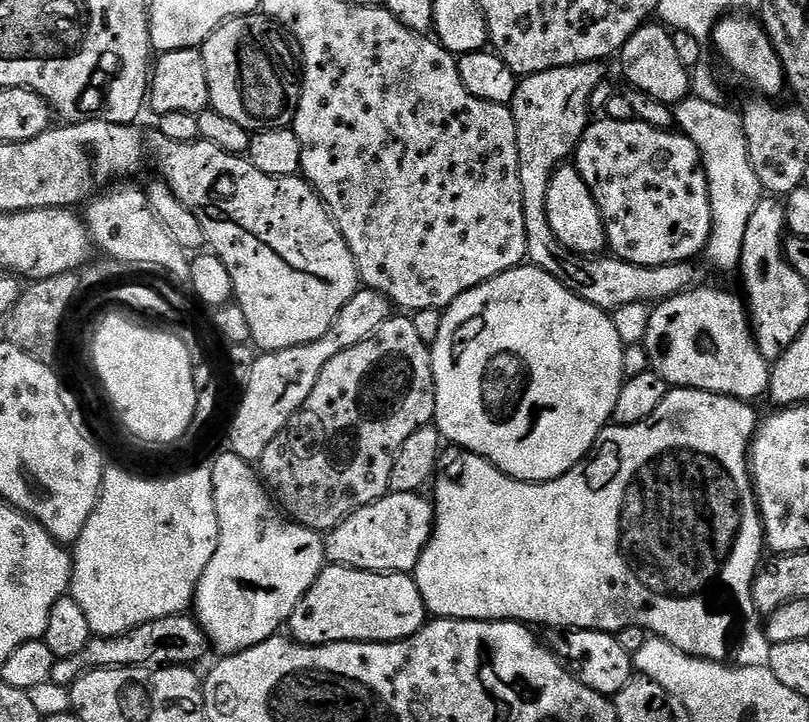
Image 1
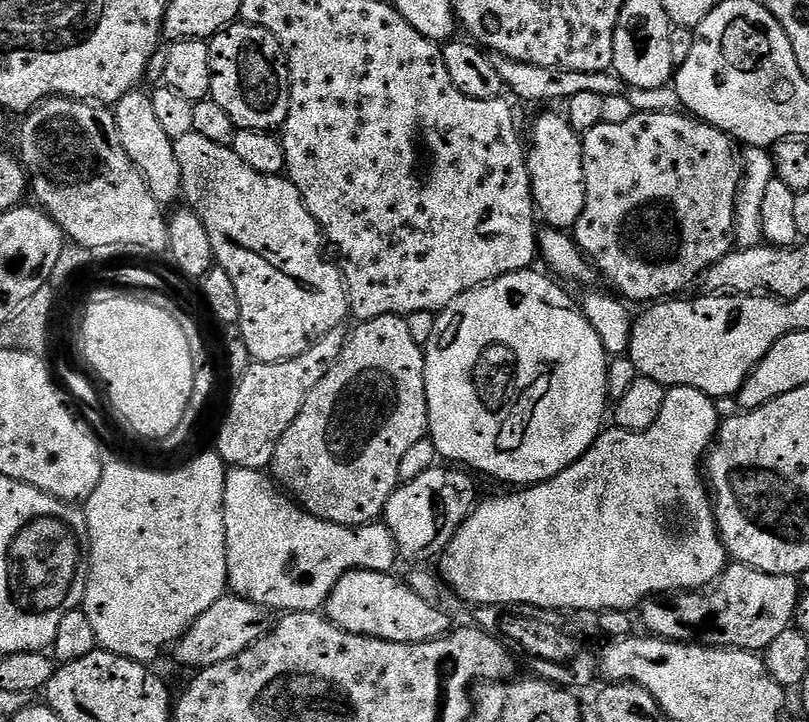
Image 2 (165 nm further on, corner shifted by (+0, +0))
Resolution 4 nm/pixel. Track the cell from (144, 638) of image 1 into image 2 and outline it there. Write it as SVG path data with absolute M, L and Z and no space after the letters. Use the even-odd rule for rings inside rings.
M225 594L189 626L182 639L176 641L176 660L182 667L191 670L218 666L218 662L230 662L230 658L238 658L238 654L267 636L273 627L274 613L271 608L255 604L244 596Z

